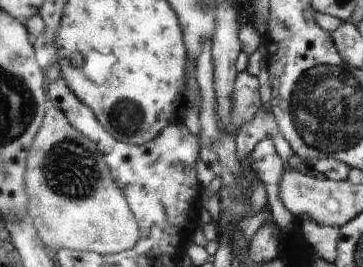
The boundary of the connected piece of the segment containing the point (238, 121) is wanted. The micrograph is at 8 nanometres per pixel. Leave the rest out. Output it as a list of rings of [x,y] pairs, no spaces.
[[[246,70],[238,72],[233,93],[232,121],[229,128],[236,134],[241,124],[253,120],[255,112],[259,110],[262,100],[258,90],[258,78],[251,76]]]

